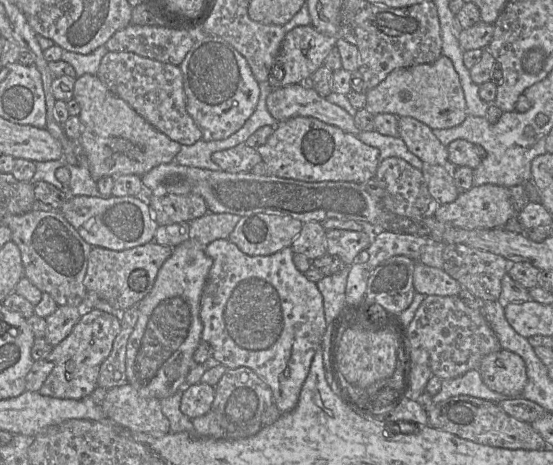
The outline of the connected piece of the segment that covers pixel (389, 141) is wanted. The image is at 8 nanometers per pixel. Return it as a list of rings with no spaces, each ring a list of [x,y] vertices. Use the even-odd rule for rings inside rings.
[[[376,131],[359,132],[357,137],[363,143],[379,150],[379,162],[389,157],[397,157],[419,170],[424,167],[423,162],[409,151],[400,137],[382,135]]]

